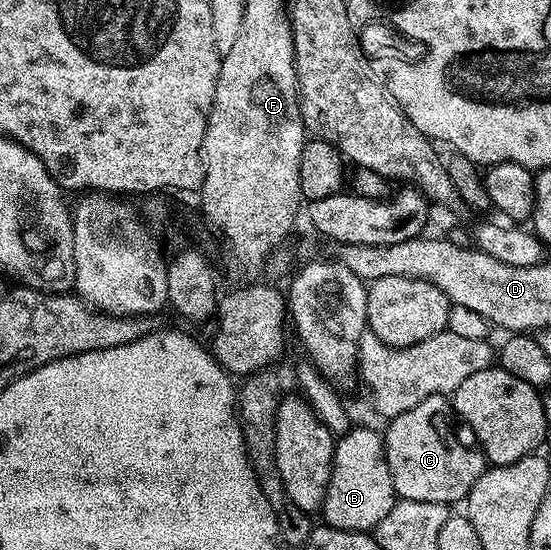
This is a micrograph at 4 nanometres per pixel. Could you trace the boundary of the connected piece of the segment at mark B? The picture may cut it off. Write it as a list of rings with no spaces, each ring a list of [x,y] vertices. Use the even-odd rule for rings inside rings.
[[[349,428],[346,434],[337,438],[334,447],[332,475],[320,510],[321,516],[326,516],[323,517],[325,524],[353,533],[373,531],[378,528],[380,519],[392,511],[395,500],[383,434],[374,429]]]

